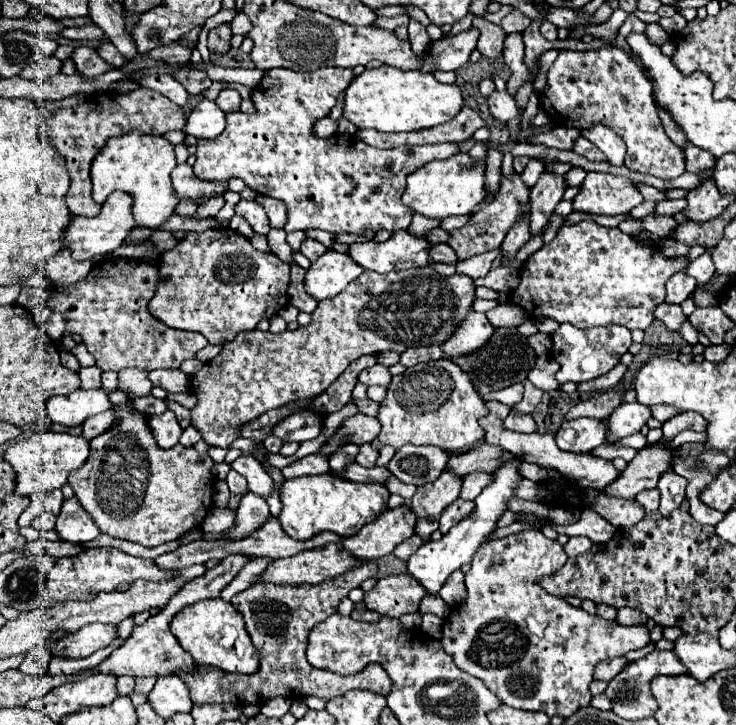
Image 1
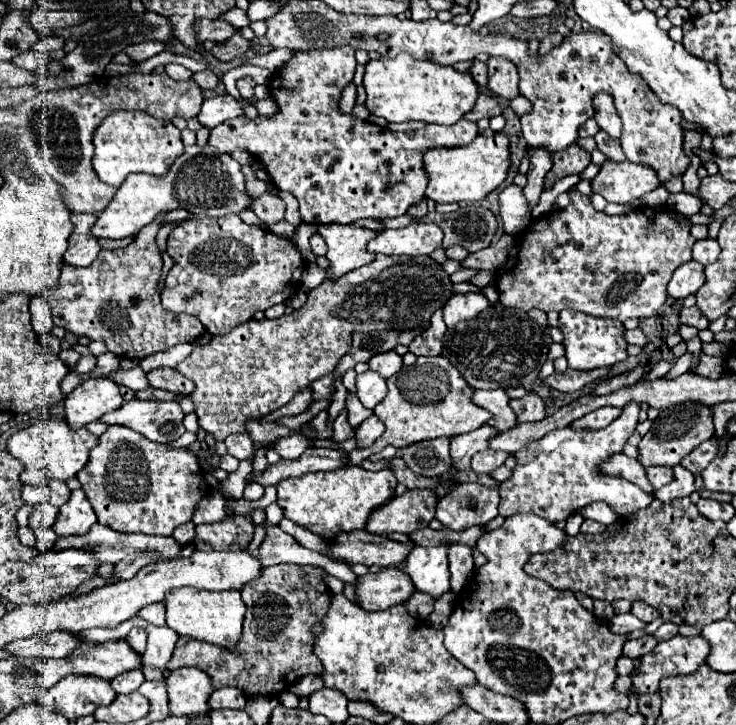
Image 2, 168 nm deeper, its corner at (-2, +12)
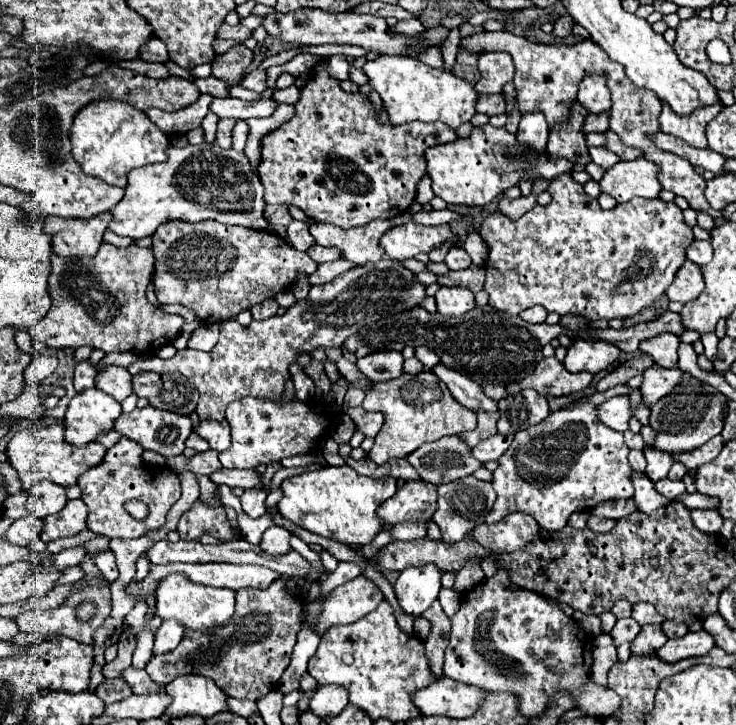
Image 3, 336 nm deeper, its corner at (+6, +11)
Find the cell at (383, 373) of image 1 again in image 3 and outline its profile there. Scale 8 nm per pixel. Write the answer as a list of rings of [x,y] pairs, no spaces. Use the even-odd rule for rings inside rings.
[[[376,351],[372,355],[358,359],[356,365],[362,371],[362,375],[368,377],[372,383],[380,383],[400,377],[404,357],[398,351]]]

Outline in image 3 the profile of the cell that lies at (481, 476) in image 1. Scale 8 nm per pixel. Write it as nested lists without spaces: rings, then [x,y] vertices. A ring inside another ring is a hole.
[[[494,435],[494,437],[488,437],[486,441],[480,441],[474,449],[472,449],[472,455],[486,463],[486,461],[496,461],[500,455],[504,455],[504,451],[510,447],[514,435]]]

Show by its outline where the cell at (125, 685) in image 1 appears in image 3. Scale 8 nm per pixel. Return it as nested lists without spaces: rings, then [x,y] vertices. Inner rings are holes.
[[[118,677],[116,679],[106,679],[100,683],[100,687],[96,689],[96,695],[108,705],[108,703],[116,703],[116,701],[122,701],[126,697],[132,695],[132,691],[128,689],[128,685],[124,681],[120,681]]]

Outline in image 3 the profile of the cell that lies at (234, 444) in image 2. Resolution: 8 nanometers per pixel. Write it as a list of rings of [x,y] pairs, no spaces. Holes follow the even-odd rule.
[[[200,421],[194,427],[194,433],[204,437],[212,449],[224,451],[230,445],[230,429],[228,421]]]

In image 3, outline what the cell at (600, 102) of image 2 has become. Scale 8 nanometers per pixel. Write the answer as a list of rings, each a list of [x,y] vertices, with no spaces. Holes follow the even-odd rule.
[[[588,75],[578,85],[578,101],[590,113],[602,113],[610,109],[610,91],[606,87],[604,77]]]

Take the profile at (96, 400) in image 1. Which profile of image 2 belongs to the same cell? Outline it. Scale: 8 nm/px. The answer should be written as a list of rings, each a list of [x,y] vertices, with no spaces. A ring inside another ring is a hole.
[[[88,378],[64,398],[64,414],[70,428],[86,426],[98,420],[104,412],[116,410],[122,404],[118,384],[108,378]]]

